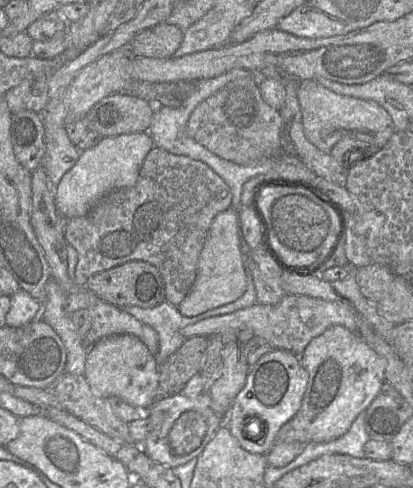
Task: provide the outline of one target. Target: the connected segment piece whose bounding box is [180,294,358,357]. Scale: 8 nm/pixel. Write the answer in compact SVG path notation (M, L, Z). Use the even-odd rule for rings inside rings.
M286 294L277 304L263 305L256 302L231 314L210 317L185 326L180 330L180 334L188 339L195 336L211 337L218 333L250 329L254 336L265 339L272 349L286 350L300 357L313 338L336 325L358 333L357 316L350 306L336 301Z

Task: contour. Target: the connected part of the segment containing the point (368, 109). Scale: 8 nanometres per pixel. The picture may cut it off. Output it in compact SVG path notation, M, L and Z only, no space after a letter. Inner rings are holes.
M313 79L298 81L297 98L305 136L322 152L330 153L339 140L352 133L391 132L391 135L393 133L390 115L372 100L337 94Z

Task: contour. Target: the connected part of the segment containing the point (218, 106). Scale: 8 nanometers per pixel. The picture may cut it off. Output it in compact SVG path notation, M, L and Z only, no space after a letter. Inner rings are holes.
M254 75L235 79L199 103L187 122L187 135L217 156L239 165L253 165L282 152L279 110L268 105Z

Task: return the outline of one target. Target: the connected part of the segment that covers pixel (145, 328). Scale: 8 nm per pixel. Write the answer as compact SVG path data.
M89 291L87 309L92 315L92 326L86 336L82 338L86 349L105 337L130 334L140 339L153 355L158 351L157 332L121 307L109 303Z

